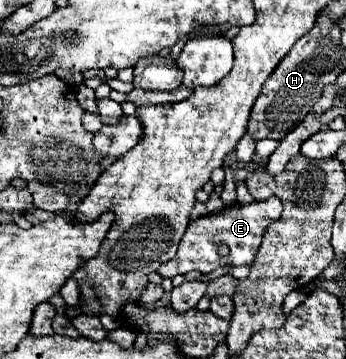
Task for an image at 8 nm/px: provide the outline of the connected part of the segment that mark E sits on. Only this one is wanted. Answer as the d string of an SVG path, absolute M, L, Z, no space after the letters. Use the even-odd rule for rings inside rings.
M273 196L273 198L263 200L263 202L253 202L247 206L233 206L233 208L225 208L221 212L215 212L215 214L205 214L197 220L191 220L181 242L179 242L175 258L165 262L157 272L161 276L173 278L173 276L185 274L189 270L199 270L201 274L209 274L225 264L231 264L231 266L251 264L259 246L261 246L263 230L271 222L279 220L279 216L281 216L281 204L279 204L279 198ZM221 246L229 248L227 256L219 254Z

